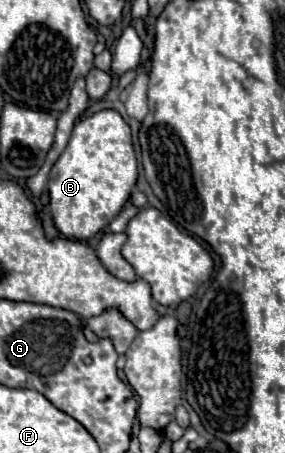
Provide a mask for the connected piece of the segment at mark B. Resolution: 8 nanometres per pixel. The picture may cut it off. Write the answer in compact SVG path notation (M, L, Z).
M102 109L74 125L72 137L50 171L50 213L64 237L88 239L106 229L130 199L138 179L138 161L130 127L114 109Z

